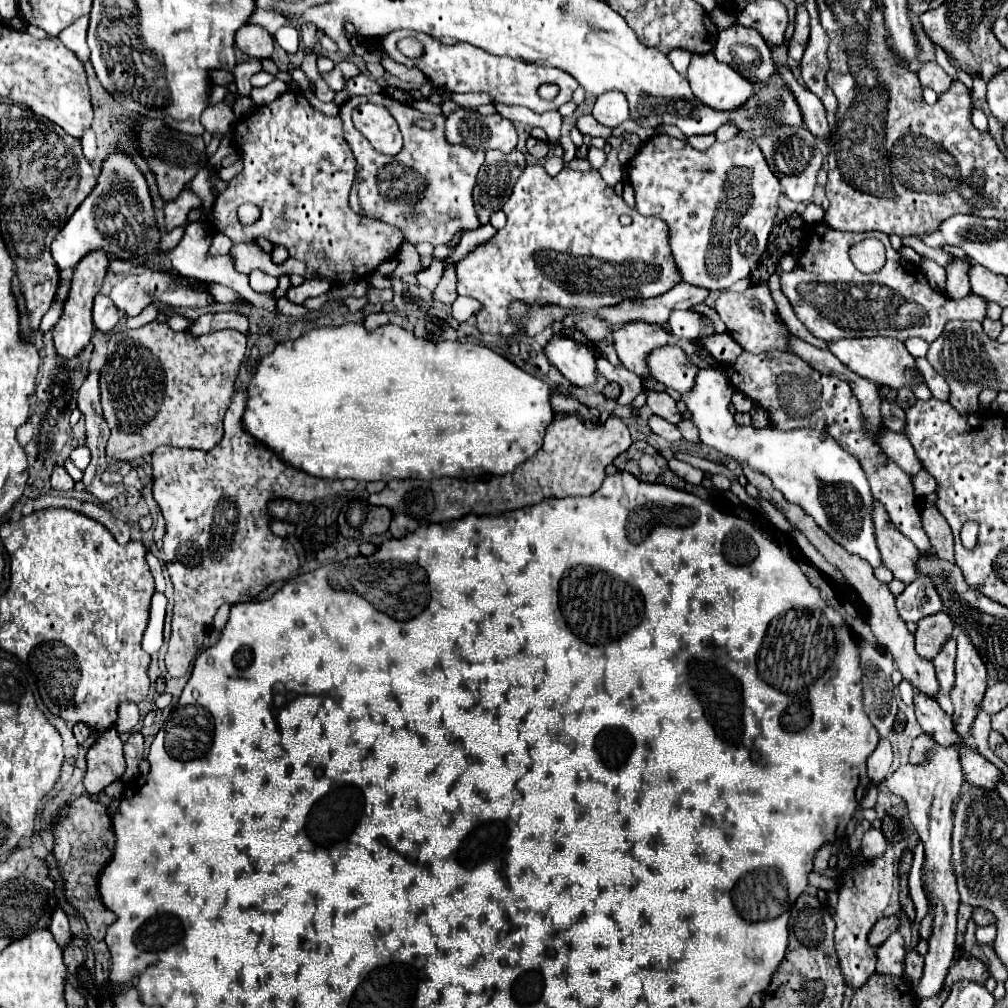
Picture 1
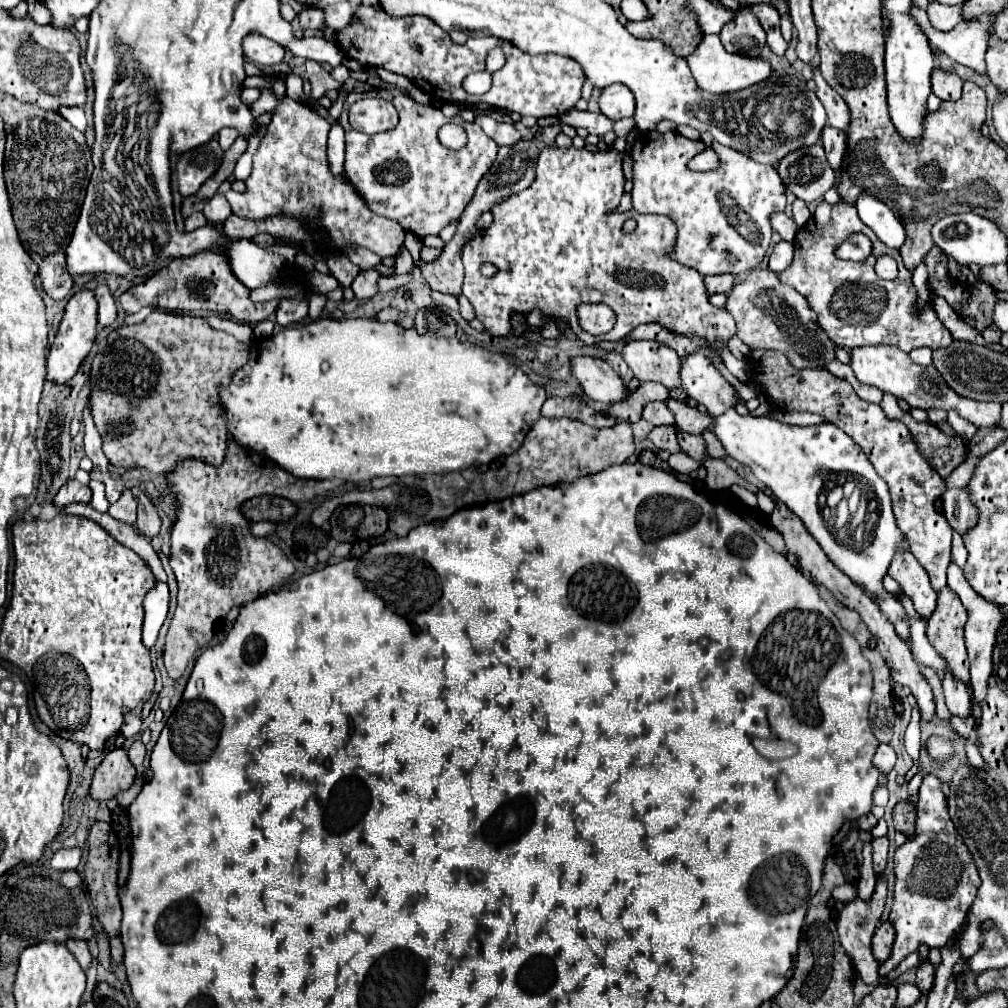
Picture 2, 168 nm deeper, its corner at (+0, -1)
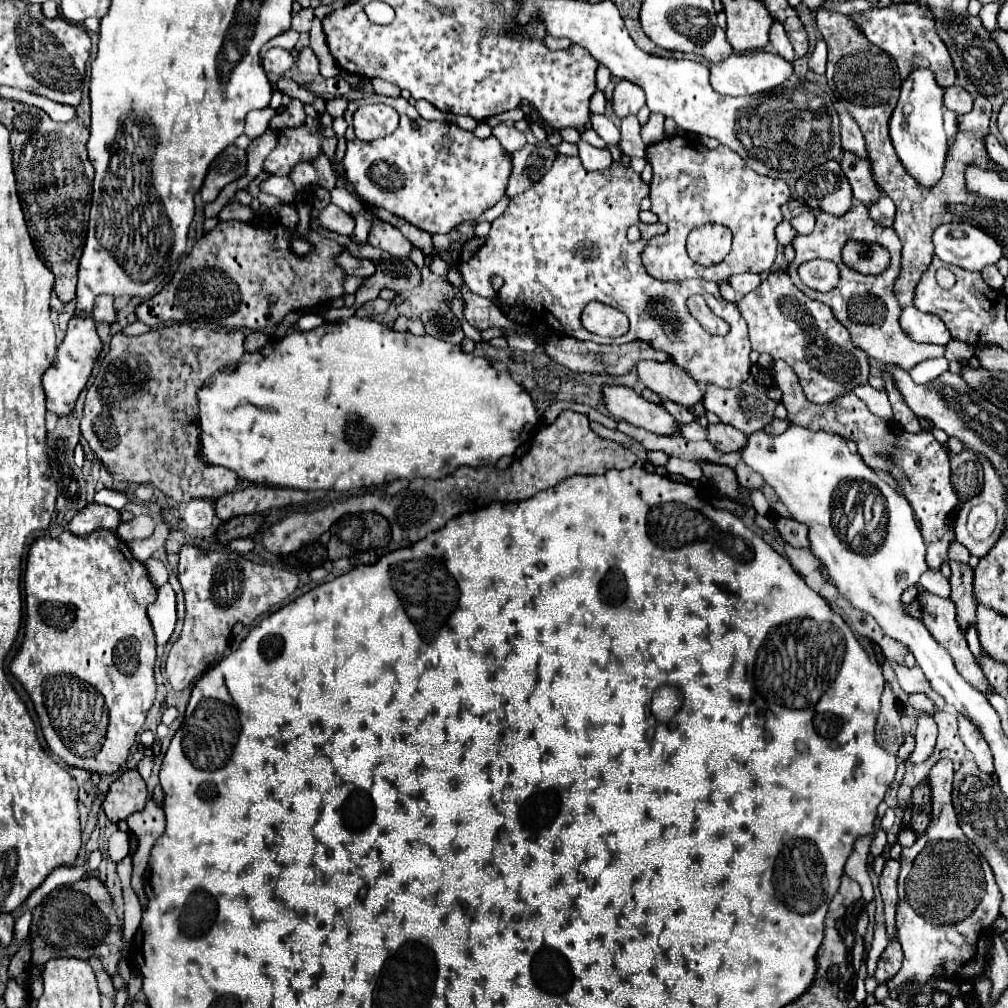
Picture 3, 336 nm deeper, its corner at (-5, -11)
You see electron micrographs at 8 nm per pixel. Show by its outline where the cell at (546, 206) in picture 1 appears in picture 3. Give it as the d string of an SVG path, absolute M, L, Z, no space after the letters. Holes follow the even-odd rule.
M559 154L553 166L545 176L541 176L539 182L531 184L527 192L513 196L507 212L491 222L491 230L487 236L471 238L461 248L461 272L465 278L467 288L473 294L485 296L485 290L489 290L489 298L495 296L495 290L491 290L491 278L499 276L503 278L503 286L499 290L499 296L503 298L503 306L529 306L539 316L545 318L545 324L549 328L555 328L555 332L567 332L567 336L575 336L579 340L593 340L599 344L625 344L625 342L649 342L655 350L661 350L669 354L669 358L679 364L697 384L715 384L719 388L737 388L749 378L751 370L751 344L747 336L747 322L743 320L739 308L735 302L727 302L717 282L707 280L683 280L683 282L663 282L653 276L649 276L641 264L641 252L645 242L651 236L667 232L665 224L643 224L639 220L639 206L641 200L649 196L649 184L643 182L643 178L633 170L625 168L623 164L613 162L611 168L603 172L587 172L579 158L563 156ZM639 226L641 238L637 242L627 240L627 228ZM691 294L701 294L711 308L713 314L721 316L729 322L731 330L727 336L713 336L705 332L699 322L691 316L687 308L687 298ZM589 302L603 302L611 304L617 310L621 310L629 322L629 334L609 340L592 334L583 328L581 324L581 312Z

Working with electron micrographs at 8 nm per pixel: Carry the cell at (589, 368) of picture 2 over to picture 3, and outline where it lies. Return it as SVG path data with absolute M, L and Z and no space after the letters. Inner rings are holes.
M603 386L603 394L605 394L605 404L609 412L617 420L625 420L633 426L645 428L661 436L677 434L681 428L679 422L661 404L647 402L633 388Z

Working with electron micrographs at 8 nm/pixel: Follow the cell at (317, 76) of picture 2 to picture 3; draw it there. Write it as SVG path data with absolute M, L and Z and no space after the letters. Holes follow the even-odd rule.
M309 46L301 48L297 54L297 68L307 74L307 76L317 76L319 74L319 62L317 56L313 54L313 50Z

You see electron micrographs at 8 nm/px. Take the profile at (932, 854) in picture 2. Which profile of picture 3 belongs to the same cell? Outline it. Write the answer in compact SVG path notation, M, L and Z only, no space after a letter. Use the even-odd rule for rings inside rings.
M947 758L931 768L931 822L911 848L903 848L899 860L897 940L905 952L905 960L895 978L887 982L889 990L903 990L909 980L915 980L919 986L931 978L975 980L985 974L989 962L993 922L1001 916L1001 892L989 862L957 822L951 802L953 772L953 762Z

